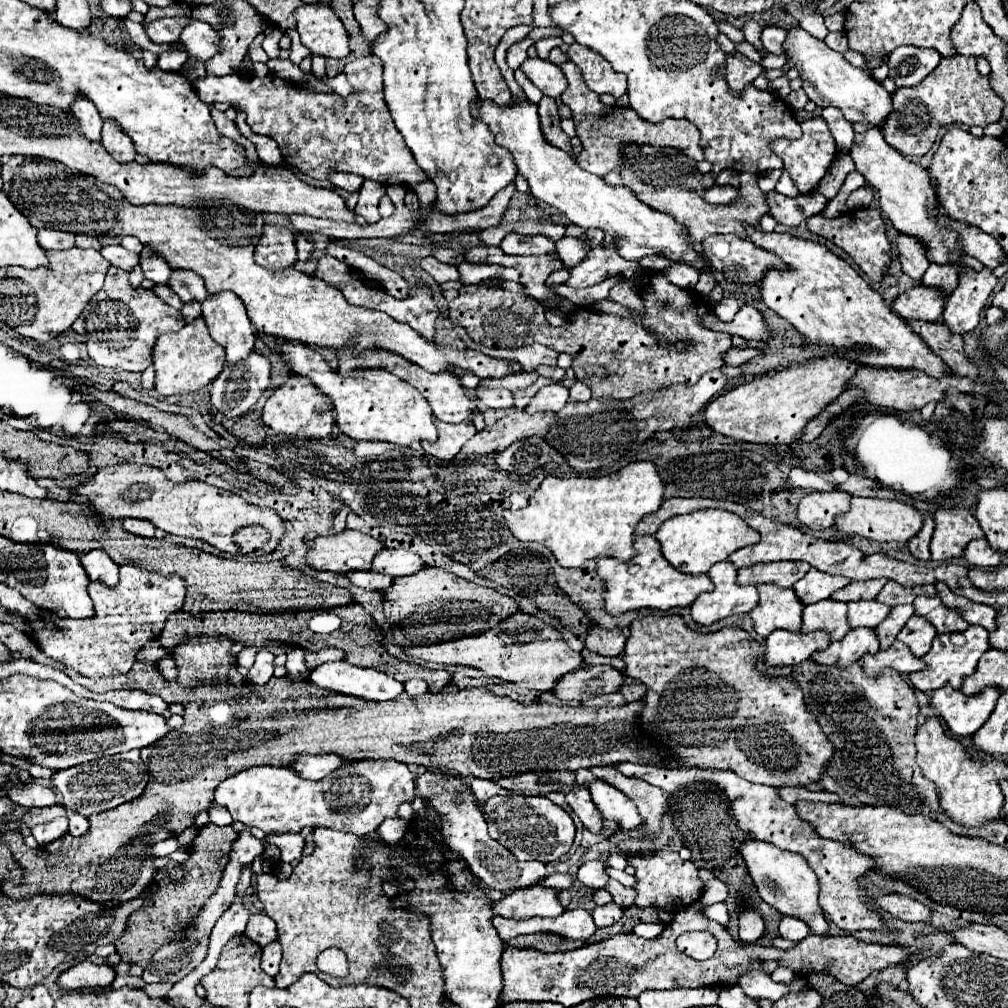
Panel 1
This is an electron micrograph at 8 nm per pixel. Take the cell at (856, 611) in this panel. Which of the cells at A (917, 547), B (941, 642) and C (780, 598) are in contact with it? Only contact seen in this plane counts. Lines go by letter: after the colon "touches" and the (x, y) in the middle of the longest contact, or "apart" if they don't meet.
A: apart
B: apart
C: apart

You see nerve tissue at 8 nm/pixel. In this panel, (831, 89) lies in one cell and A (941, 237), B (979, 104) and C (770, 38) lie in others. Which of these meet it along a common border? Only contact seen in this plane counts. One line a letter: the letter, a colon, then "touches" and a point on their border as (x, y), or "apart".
A: touches (866, 122)
B: touches (889, 111)
C: touches (783, 40)

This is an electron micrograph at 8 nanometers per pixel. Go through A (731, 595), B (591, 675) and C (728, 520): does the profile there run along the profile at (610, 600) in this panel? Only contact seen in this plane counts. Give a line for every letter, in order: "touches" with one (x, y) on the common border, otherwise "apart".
A: touches (705, 591)
B: apart
C: touches (671, 563)

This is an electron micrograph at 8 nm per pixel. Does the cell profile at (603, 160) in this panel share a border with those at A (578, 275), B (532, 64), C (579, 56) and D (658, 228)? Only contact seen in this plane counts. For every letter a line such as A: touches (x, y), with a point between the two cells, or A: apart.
A: apart
B: touches (565, 78)
C: touches (582, 78)
D: touches (586, 170)

